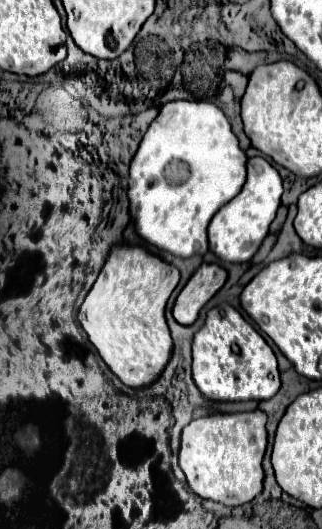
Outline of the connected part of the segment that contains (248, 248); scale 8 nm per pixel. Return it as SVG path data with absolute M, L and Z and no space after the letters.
M253 157L247 163L247 181L239 195L225 203L209 223L209 249L223 261L245 263L251 261L257 249L261 247L269 225L275 219L277 207L281 203L283 183L277 169L263 157Z

